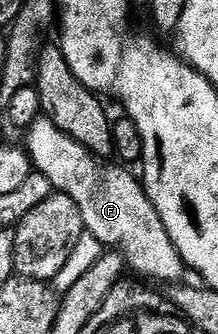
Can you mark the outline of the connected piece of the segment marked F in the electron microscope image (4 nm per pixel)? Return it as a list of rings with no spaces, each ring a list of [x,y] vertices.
[[[47,118],[36,120],[27,135],[27,151],[34,169],[48,178],[54,190],[67,194],[75,206],[79,206],[86,232],[102,246],[120,252],[132,271],[134,268],[153,280],[173,280],[169,282],[180,281],[184,277],[181,275],[186,275],[179,250],[175,242],[171,242],[155,206],[149,201],[144,183],[138,177],[136,180],[128,167],[117,162],[109,164],[113,162],[93,156],[91,150],[59,130],[59,126]]]

